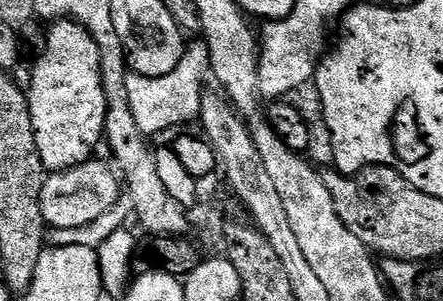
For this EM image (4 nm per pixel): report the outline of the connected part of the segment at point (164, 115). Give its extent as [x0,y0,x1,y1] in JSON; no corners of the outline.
[126,40,210,136]

